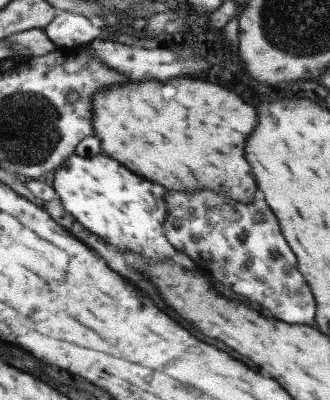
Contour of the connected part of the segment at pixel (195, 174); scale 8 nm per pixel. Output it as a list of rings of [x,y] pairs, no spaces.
[[[170,78],[166,82],[126,81],[112,88],[105,88],[94,95],[94,130],[102,140],[102,150],[110,158],[131,168],[136,173],[160,182],[173,191],[204,189],[222,190],[236,200],[250,200],[254,194],[254,180],[250,168],[242,156],[244,138],[252,132],[256,116],[252,106],[244,104],[236,94],[202,80]]]

